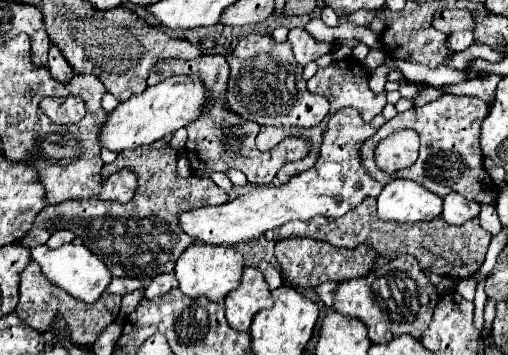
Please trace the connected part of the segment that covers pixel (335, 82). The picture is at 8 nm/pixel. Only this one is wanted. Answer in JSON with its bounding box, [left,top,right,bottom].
[309,58,385,120]

